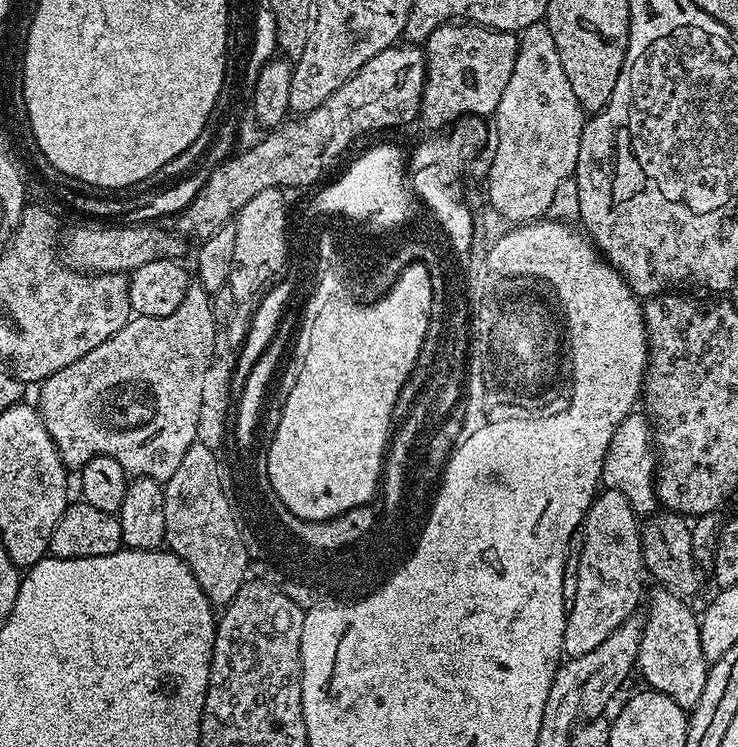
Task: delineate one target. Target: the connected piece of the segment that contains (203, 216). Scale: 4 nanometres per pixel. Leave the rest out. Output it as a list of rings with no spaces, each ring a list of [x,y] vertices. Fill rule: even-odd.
[[[400,42],[382,50],[382,54],[374,54],[374,58],[370,58],[370,62],[366,62],[366,66],[362,66],[362,70],[355,72],[345,84],[338,86],[322,106],[303,113],[299,118],[289,119],[279,128],[264,134],[253,148],[237,151],[221,161],[179,213],[180,221],[175,231],[185,237],[203,238],[239,216],[242,206],[262,190],[319,185],[320,175],[359,136],[376,132],[379,128],[396,128],[407,120],[417,119],[427,78],[428,57],[423,47]]]

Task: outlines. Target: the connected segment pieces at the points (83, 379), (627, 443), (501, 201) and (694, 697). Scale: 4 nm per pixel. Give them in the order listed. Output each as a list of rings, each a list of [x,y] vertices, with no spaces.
[[[192,282],[189,283],[186,290],[186,298],[182,298],[182,306],[178,306],[178,310],[174,310],[174,314],[166,314],[162,318],[136,316],[129,319],[128,324],[122,326],[122,330],[118,330],[118,334],[106,338],[106,342],[102,342],[102,346],[94,346],[94,350],[90,350],[90,354],[78,358],[78,362],[70,362],[70,366],[66,366],[52,376],[45,378],[39,385],[40,404],[38,403],[38,411],[40,417],[44,419],[44,425],[50,438],[60,451],[65,468],[79,470],[84,467],[86,462],[90,462],[90,458],[109,456],[114,458],[114,462],[118,462],[118,466],[122,466],[122,470],[128,473],[129,477],[145,476],[161,482],[172,479],[174,470],[178,470],[178,465],[182,463],[182,454],[186,454],[186,450],[197,439],[199,407],[202,394],[206,390],[204,375],[207,374],[208,363],[211,362],[212,355],[216,352],[216,328],[218,328],[218,321],[212,313],[212,296],[199,282]]]
[[[634,410],[616,428],[614,438],[607,447],[600,475],[601,485],[606,490],[614,489],[618,490],[620,494],[626,495],[627,501],[630,502],[631,508],[638,516],[651,515],[658,506],[655,489],[657,463],[651,420],[647,413]]]
[[[567,86],[561,87],[556,104],[532,104],[535,100],[535,94],[524,88],[502,94],[500,108],[509,128],[495,129],[498,150],[491,153],[486,177],[493,210],[516,226],[541,219],[554,202],[558,184],[575,173],[586,123],[584,109]]]
[[[662,587],[655,591],[644,616],[642,646],[638,650],[636,668],[644,675],[648,683],[645,685],[651,691],[666,694],[666,698],[678,702],[680,708],[690,710],[698,706],[698,698],[702,698],[710,667],[710,662],[702,654],[700,621],[685,597],[676,596]]]

